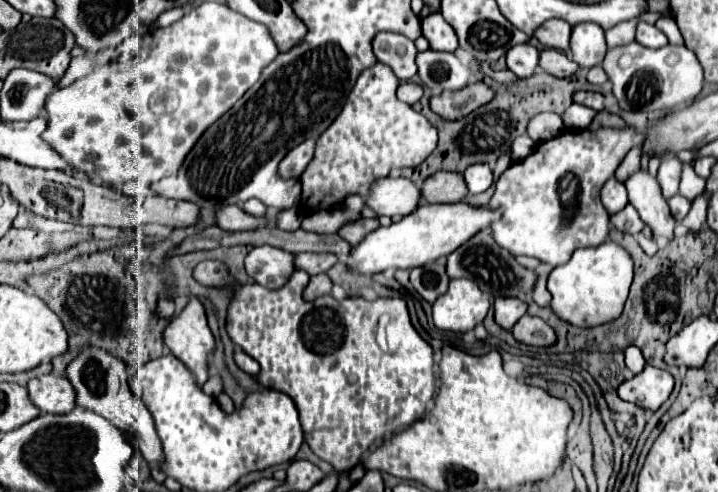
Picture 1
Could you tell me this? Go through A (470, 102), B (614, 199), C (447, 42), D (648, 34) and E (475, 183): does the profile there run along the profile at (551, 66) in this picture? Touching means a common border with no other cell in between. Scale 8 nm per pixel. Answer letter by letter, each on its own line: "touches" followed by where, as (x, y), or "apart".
A: apart
B: apart
C: apart
D: apart
E: apart

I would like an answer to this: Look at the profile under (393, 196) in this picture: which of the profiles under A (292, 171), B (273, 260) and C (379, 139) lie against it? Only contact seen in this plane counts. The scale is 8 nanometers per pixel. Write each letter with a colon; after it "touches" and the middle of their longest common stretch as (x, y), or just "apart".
A: apart
B: apart
C: touches (373, 183)

